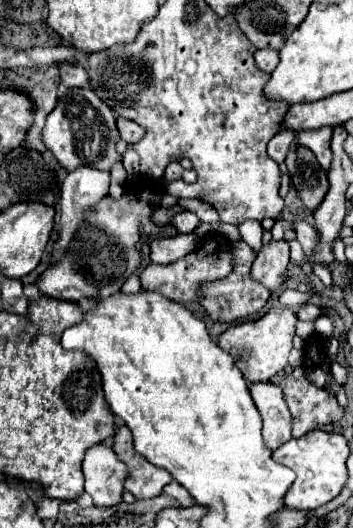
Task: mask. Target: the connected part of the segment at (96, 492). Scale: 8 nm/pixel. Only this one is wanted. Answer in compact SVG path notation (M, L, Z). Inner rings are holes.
M110 445L90 447L82 461L82 473L86 479L86 493L92 495L94 505L112 507L122 501L128 467L116 457Z

